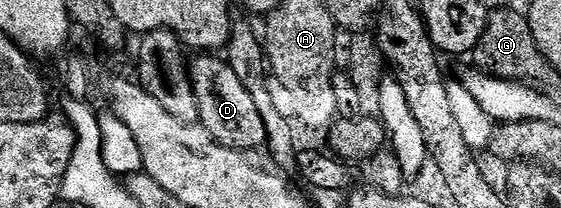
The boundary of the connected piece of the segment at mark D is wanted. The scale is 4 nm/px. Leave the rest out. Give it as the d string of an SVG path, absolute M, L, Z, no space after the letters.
M197 54L189 64L189 80L193 84L193 93L197 103L197 120L225 148L233 148L237 152L264 149L265 127L259 109L251 99L251 94L239 82L235 70L231 70L228 59L217 54Z

